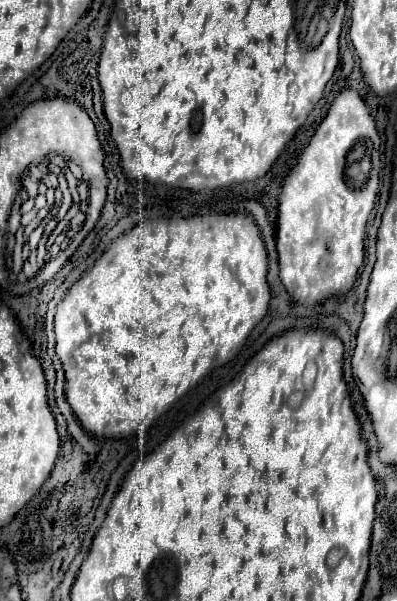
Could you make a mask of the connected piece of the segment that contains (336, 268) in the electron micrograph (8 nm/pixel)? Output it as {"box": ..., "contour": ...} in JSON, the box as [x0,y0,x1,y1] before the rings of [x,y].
{"box":[276,87,380,305],"contour":[[[344,87],[334,97],[328,115],[284,179],[276,221],[276,249],[280,281],[298,303],[312,305],[334,293],[346,293],[362,267],[364,231],[380,179],[378,167],[374,167],[362,187],[350,187],[344,181],[346,155],[360,139],[376,141],[376,123],[362,97],[352,87]]]}

